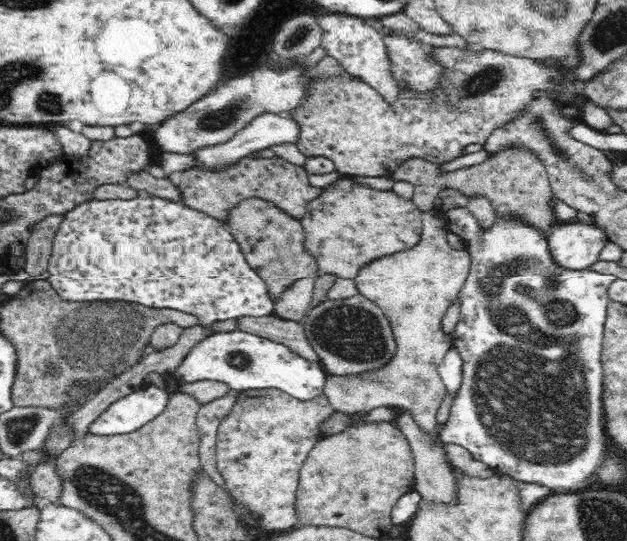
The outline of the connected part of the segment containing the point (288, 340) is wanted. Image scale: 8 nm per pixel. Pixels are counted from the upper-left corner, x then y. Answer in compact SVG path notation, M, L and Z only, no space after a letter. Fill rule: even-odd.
M276 315L260 317L240 317L237 329L242 333L252 333L286 345L292 352L314 363L321 364L320 357L306 338L302 321L282 319Z

